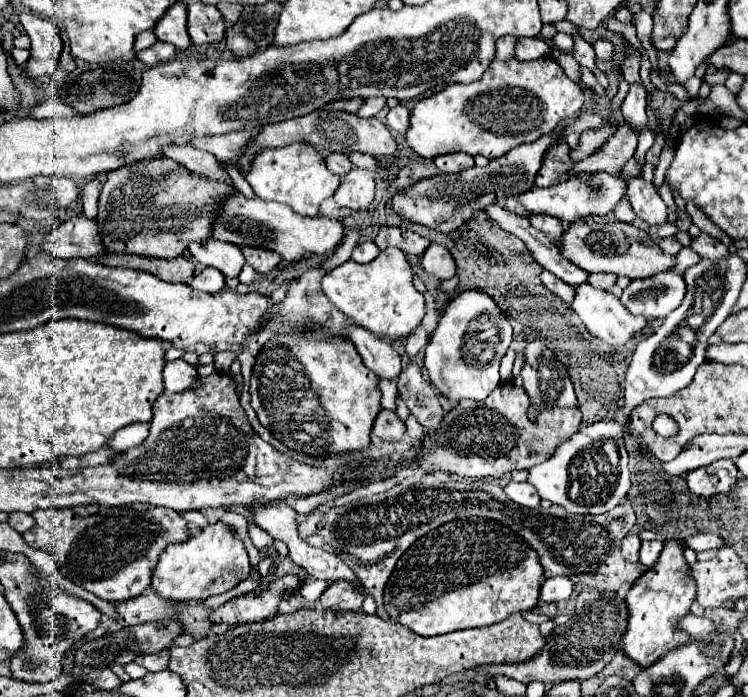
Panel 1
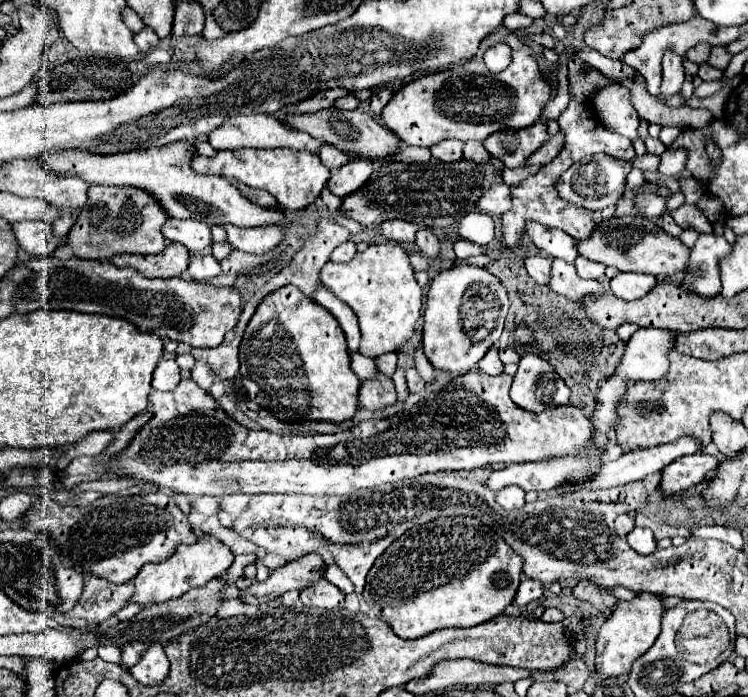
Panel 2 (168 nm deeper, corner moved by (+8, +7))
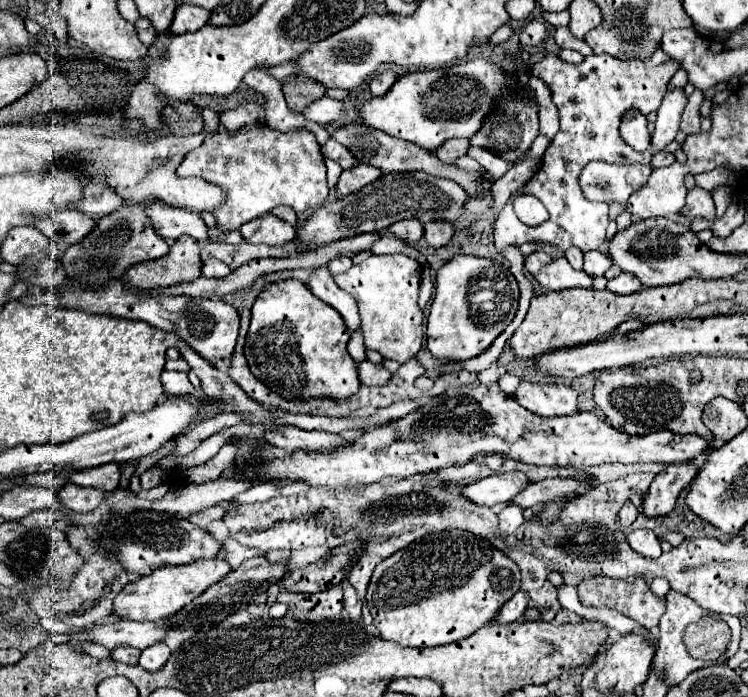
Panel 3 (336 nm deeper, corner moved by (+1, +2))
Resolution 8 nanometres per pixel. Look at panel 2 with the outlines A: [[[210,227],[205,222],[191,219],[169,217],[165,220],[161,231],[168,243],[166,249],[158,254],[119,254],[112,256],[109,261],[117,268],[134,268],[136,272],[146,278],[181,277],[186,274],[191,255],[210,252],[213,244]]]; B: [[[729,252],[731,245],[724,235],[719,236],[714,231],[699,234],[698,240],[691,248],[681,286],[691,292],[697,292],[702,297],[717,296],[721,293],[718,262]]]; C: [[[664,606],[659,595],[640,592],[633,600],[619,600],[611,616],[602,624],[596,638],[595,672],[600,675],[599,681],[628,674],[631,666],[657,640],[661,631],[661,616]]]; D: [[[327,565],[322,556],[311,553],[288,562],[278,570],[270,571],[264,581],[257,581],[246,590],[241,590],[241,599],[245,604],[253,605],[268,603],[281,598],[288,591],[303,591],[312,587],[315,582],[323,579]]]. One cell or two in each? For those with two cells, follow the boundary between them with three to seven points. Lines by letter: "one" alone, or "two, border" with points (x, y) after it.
A: two, border (168, 242), (177, 241), (190, 255)
B: one
C: one
D: one

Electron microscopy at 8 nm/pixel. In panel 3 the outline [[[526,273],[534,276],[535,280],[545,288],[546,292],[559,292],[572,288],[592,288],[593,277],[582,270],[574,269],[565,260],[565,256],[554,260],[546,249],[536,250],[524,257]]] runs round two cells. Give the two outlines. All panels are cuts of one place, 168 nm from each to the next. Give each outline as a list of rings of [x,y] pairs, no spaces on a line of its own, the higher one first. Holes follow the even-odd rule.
[[[546,249],[536,250],[524,257],[524,268],[526,273],[535,276],[540,269],[543,269],[543,266],[550,265],[553,261],[554,259],[547,253]]]
[[[560,256],[550,265],[543,266],[534,278],[546,292],[559,292],[572,288],[588,289],[594,285],[593,277],[582,270],[572,268],[565,260],[565,256]]]

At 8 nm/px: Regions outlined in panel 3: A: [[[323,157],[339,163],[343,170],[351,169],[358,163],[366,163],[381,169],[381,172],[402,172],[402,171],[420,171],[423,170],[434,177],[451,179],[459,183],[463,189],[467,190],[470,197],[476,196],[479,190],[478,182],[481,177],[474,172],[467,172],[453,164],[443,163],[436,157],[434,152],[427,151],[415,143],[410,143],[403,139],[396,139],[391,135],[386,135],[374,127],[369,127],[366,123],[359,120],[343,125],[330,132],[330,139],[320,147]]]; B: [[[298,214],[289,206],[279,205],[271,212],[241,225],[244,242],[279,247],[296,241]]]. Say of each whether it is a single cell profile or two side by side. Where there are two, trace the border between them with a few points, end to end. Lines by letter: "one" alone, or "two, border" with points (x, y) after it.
A: two, border (330, 138), (342, 144), (358, 162)
B: two, border (269, 212), (282, 219), (295, 226)

